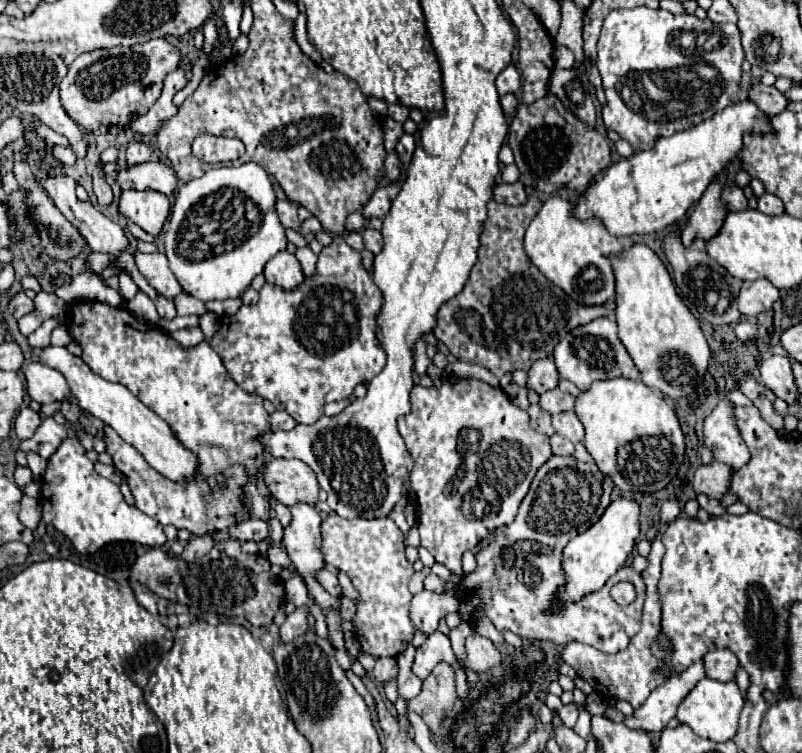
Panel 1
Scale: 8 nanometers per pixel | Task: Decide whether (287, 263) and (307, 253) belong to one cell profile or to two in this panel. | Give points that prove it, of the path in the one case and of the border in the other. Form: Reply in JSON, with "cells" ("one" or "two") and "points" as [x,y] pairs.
{"cells":"two","points":[[296,253],[296,257],[299,259],[304,275],[306,277]]}

